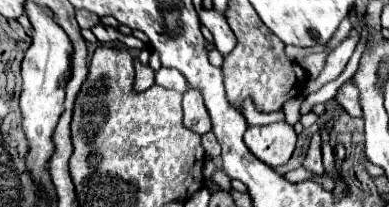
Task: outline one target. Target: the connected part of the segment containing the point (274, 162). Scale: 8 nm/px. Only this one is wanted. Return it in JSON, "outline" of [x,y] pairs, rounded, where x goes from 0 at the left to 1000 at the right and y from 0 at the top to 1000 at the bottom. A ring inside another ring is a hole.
{"outline":[[[735,589],[653,609],[632,628],[627,686],[658,763],[668,763],[694,812],[710,812],[746,773],[761,715],[761,638]]]}

